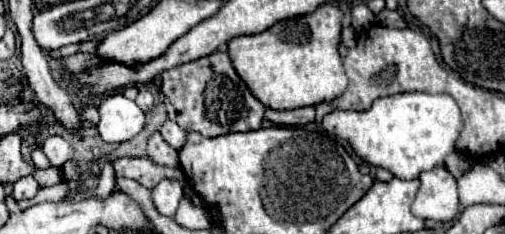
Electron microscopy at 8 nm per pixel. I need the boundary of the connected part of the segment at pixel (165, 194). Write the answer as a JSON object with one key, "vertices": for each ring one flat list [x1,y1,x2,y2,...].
{"vertices":[[163,179,155,189,153,189,153,203,157,207,157,211,165,217,173,217,179,201,183,197,183,189,177,181,171,179]]}

